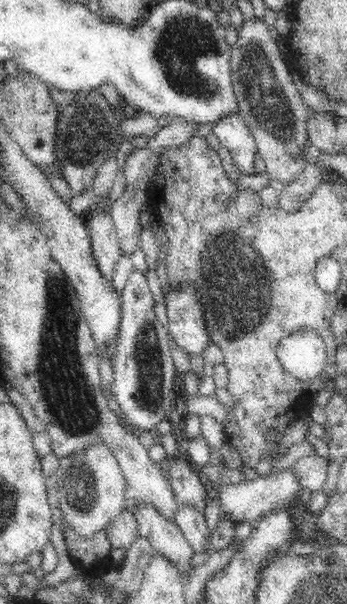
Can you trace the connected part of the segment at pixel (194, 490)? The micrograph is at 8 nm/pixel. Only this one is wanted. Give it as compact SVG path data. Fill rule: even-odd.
M178 458L168 460L167 464L171 464L171 470L165 471L171 474L171 488L177 502L194 508L203 517L207 516L207 504L214 494L213 486L203 482L195 465L179 462Z

